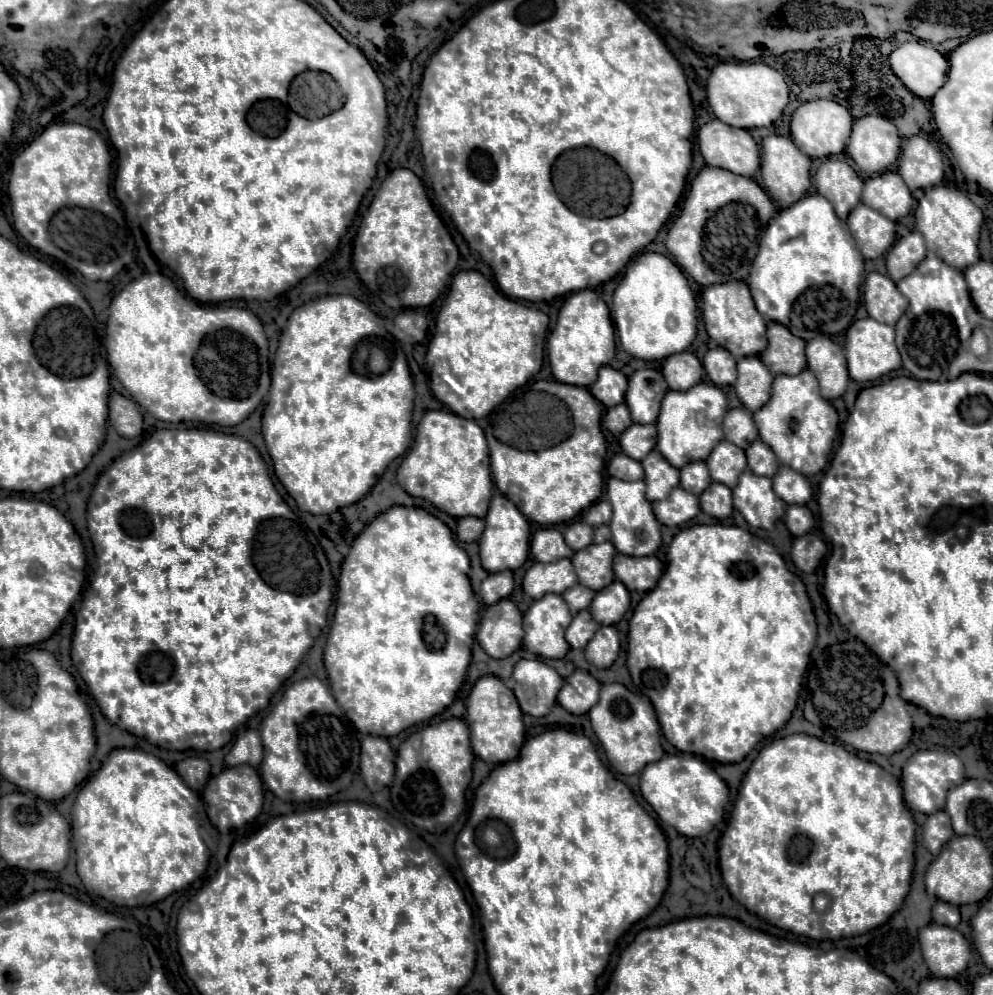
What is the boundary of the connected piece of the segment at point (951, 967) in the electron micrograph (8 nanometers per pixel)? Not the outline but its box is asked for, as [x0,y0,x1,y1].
[919,923,971,977]

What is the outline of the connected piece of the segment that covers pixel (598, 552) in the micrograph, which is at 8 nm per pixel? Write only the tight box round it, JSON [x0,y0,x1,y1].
[571,543,615,591]

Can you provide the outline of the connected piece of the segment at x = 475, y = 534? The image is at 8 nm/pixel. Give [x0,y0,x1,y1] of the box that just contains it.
[457,517,485,543]

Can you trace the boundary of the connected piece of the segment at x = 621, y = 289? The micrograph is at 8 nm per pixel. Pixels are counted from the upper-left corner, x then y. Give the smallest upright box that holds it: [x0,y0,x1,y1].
[613,253,697,361]

